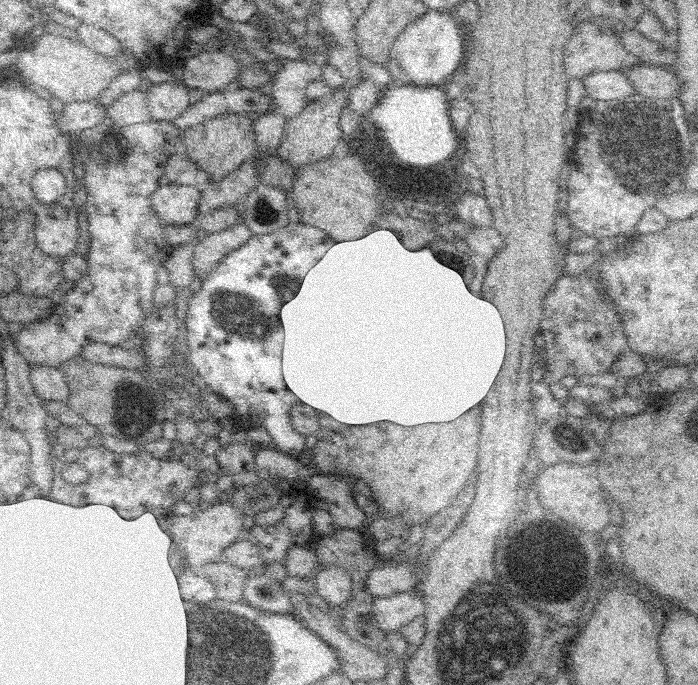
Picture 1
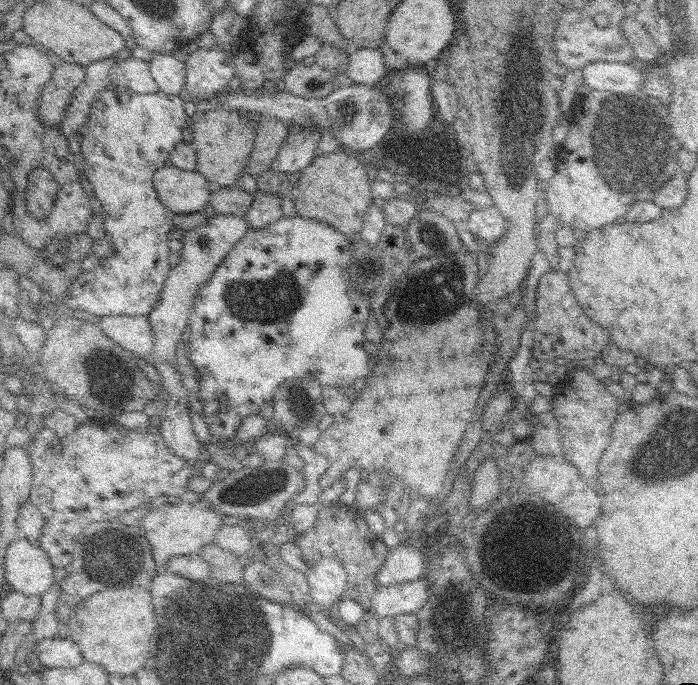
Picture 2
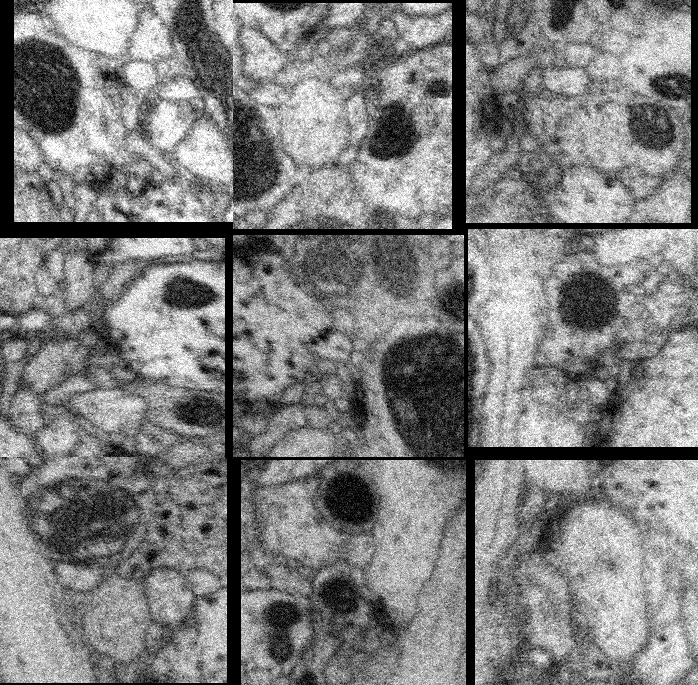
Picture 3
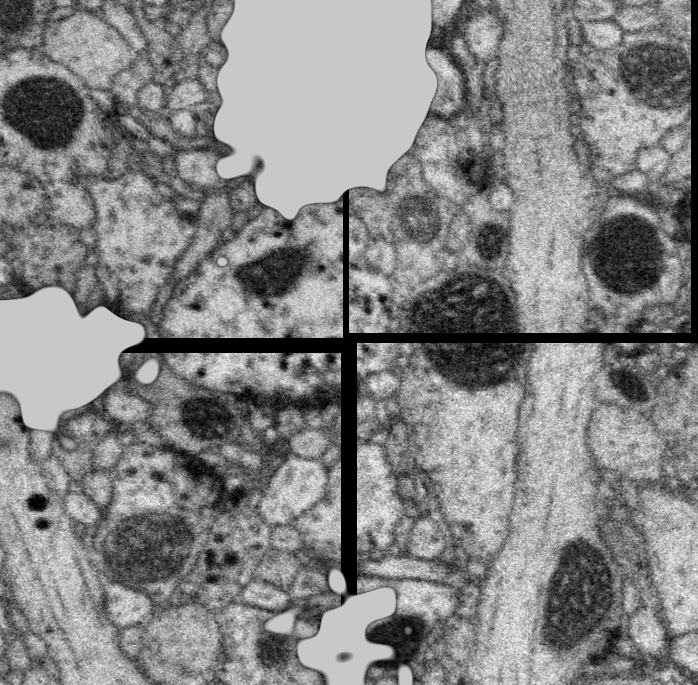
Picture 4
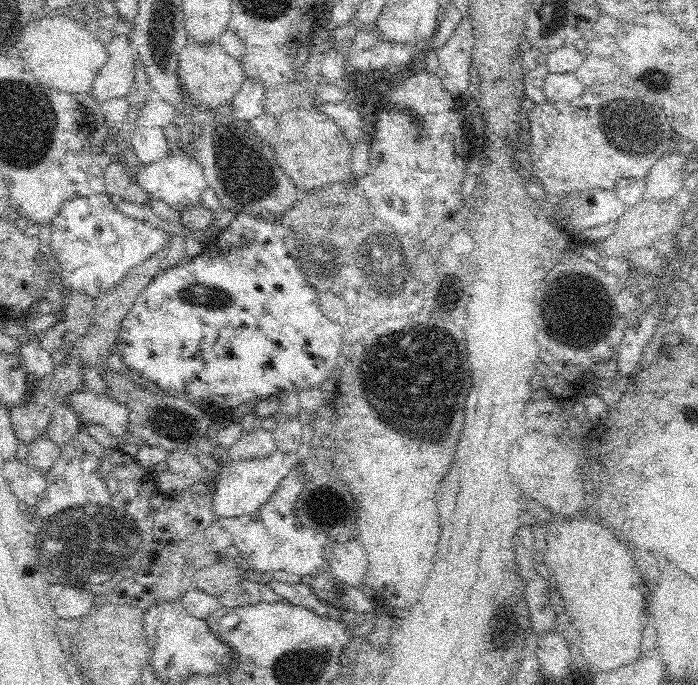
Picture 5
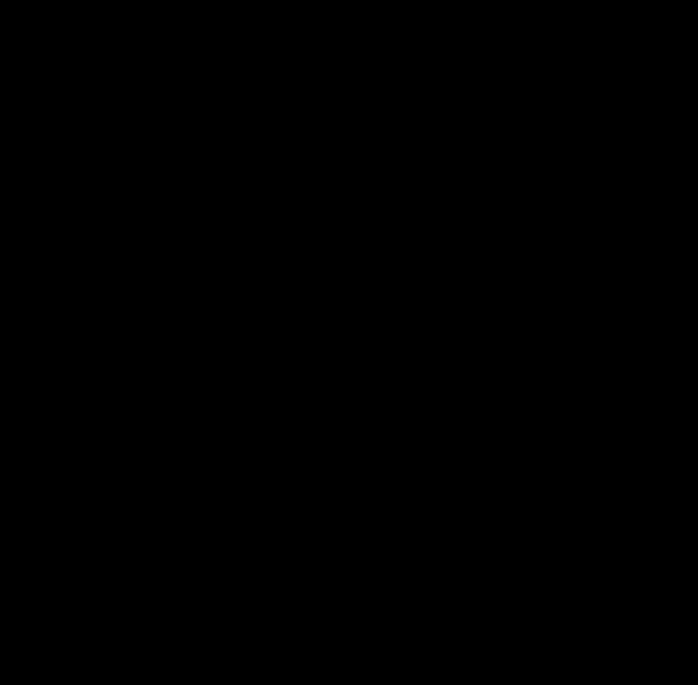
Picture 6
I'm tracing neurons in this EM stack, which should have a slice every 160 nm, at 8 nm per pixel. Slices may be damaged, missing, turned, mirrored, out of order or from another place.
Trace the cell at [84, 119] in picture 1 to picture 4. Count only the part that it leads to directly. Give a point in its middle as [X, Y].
[126, 85]

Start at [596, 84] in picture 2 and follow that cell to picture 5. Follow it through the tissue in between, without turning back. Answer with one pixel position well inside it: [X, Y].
[560, 87]

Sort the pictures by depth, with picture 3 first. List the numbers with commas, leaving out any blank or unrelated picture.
3, 5, 4, 1, 2

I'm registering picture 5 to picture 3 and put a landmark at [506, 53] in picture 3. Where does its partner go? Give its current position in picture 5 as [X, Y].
[479, 69]

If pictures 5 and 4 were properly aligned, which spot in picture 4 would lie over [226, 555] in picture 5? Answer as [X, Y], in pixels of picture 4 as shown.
[285, 548]

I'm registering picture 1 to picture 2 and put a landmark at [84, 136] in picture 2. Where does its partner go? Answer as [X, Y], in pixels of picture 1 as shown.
[81, 175]

